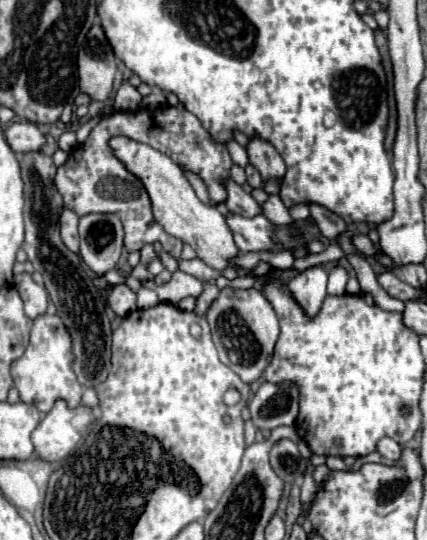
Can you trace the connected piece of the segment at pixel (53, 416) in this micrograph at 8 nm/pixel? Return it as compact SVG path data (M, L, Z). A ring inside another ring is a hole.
M56 400L54 408L44 416L44 420L32 432L36 454L42 460L48 462L64 460L74 452L76 444L82 438L80 430L72 424L74 414L76 410L68 408L64 400Z

